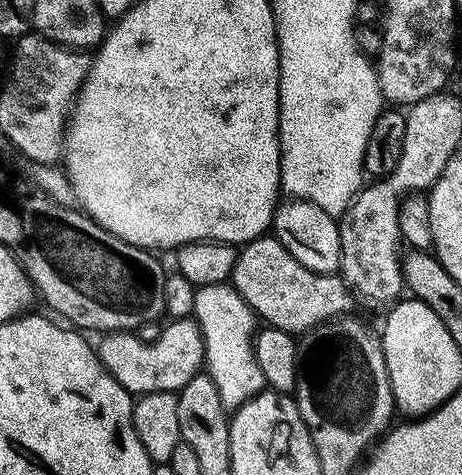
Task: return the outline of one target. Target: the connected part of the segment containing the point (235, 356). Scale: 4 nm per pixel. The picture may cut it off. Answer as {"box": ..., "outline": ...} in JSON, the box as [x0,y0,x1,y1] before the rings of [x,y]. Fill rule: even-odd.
{"box":[191,284,266,408],"outline":[[[231,284],[201,286],[195,293],[191,313],[204,340],[206,373],[214,382],[222,406],[235,408],[248,398],[259,394],[266,386],[252,349],[253,331],[257,329],[257,319],[246,300]]]}

